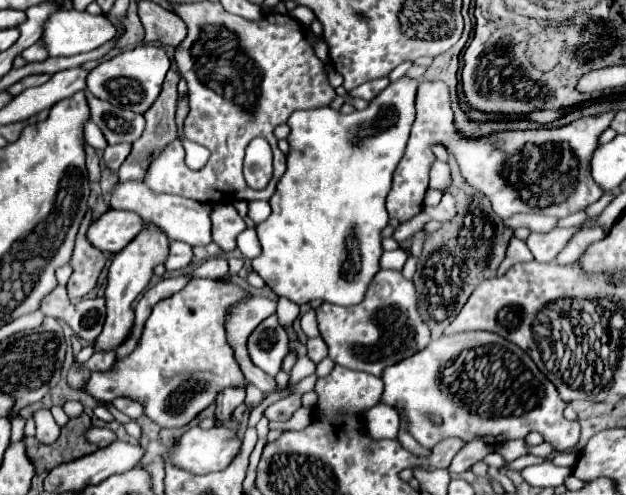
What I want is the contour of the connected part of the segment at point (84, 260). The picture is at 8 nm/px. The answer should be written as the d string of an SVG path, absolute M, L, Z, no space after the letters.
M90 209L81 222L76 236L74 256L72 256L72 262L70 262L70 266L74 268L74 274L72 274L70 282L68 282L68 296L72 300L86 296L96 286L100 270L104 268L104 264L110 258L108 252L100 252L98 248L94 248L86 240L86 228L88 226L90 226Z

